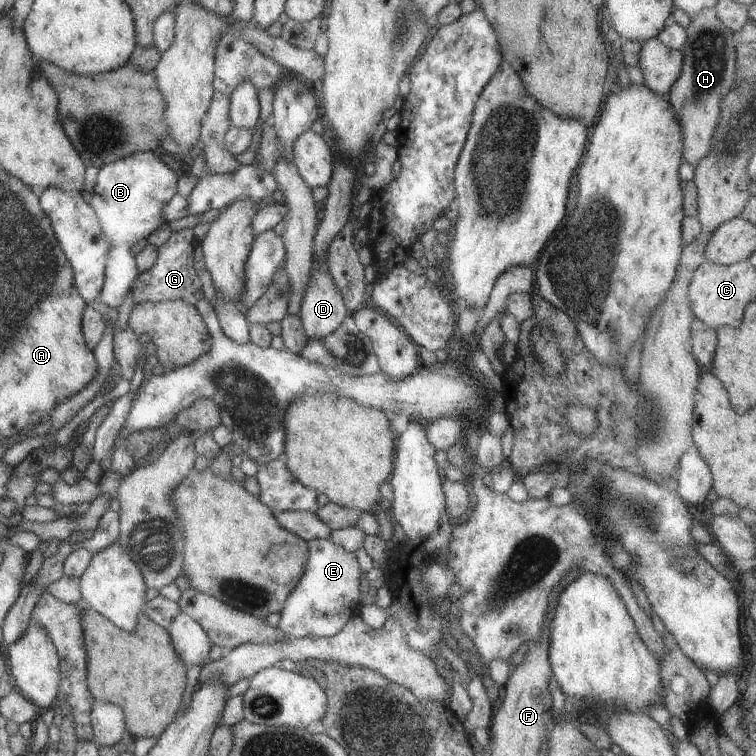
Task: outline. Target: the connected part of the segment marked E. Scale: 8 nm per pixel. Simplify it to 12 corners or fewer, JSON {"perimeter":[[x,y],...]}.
{"perimeter":[[331,540],[310,556],[278,627],[331,637],[359,613],[360,565]]}

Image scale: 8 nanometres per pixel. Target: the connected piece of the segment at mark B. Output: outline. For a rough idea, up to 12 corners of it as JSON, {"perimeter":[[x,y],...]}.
{"perimeter":[[162,151],[99,168],[92,206],[112,244],[101,301],[119,307],[134,258],[166,221],[178,176]]}

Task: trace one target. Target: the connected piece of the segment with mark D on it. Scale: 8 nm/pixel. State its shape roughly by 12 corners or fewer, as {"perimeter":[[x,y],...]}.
{"perimeter":[[314,256],[299,314],[307,337],[322,340],[349,313],[330,276]]}

